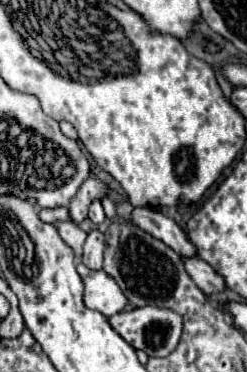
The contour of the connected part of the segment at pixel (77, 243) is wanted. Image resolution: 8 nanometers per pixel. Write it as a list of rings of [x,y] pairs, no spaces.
[[[55,221],[53,227],[59,231],[61,239],[73,249],[75,259],[79,261],[81,259],[81,247],[83,247],[83,243],[87,239],[87,235],[81,231],[81,227],[79,225],[73,225],[71,221]]]

